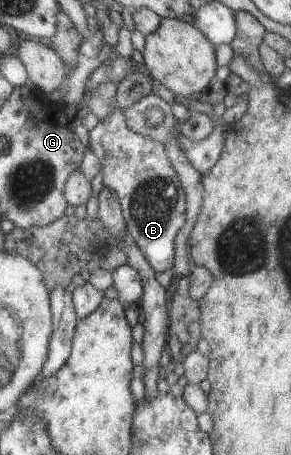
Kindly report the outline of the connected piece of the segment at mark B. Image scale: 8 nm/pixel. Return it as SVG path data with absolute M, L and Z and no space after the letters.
M117 105L103 121L98 121L88 131L88 138L90 149L100 158L102 185L105 185L109 191L113 191L113 195L119 201L128 236L135 242L137 249L141 251L141 255L154 272L161 273L169 270L173 267L175 235L185 223L186 195L177 173L169 163L164 145L129 131L123 119L122 109Z

